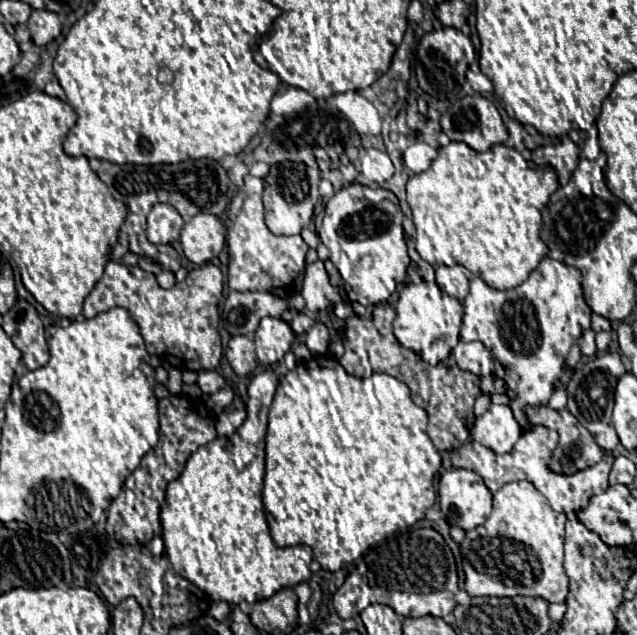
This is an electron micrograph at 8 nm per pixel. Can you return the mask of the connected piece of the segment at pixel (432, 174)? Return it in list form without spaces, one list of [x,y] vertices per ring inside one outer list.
[[[452,141],[448,147],[438,149],[438,157],[428,171],[410,177],[406,185],[408,205],[416,225],[416,250],[435,269],[442,265],[462,265],[494,289],[512,289],[526,281],[528,273],[548,255],[548,247],[540,239],[540,209],[556,189],[556,173],[551,168],[530,165],[516,149],[494,145],[490,151],[478,153],[466,143]]]

